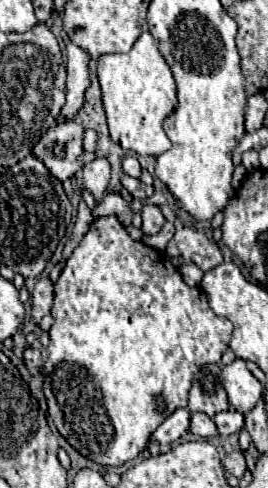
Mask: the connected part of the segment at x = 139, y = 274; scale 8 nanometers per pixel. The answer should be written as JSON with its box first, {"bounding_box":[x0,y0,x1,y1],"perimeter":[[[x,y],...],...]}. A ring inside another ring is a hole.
{"bounding_box":[43,216,233,466],"perimeter":[[[103,216],[103,218],[93,220],[89,232],[81,240],[81,244],[73,250],[73,254],[67,260],[59,280],[55,282],[55,302],[53,302],[53,308],[51,308],[51,316],[55,318],[55,324],[49,330],[51,342],[47,346],[47,360],[45,360],[45,366],[43,366],[43,388],[45,388],[47,406],[49,406],[49,418],[55,422],[59,434],[81,456],[85,456],[85,458],[89,458],[97,464],[105,464],[105,466],[121,466],[121,464],[137,458],[139,452],[149,444],[149,438],[151,438],[153,430],[165,418],[169,418],[177,408],[187,408],[187,392],[191,388],[193,374],[207,362],[221,362],[221,354],[227,350],[231,330],[233,330],[233,324],[227,318],[221,320],[209,308],[207,296],[201,288],[187,286],[183,282],[181,274],[177,272],[177,268],[171,264],[171,260],[163,252],[143,244],[141,240],[133,240],[115,216]]]}

